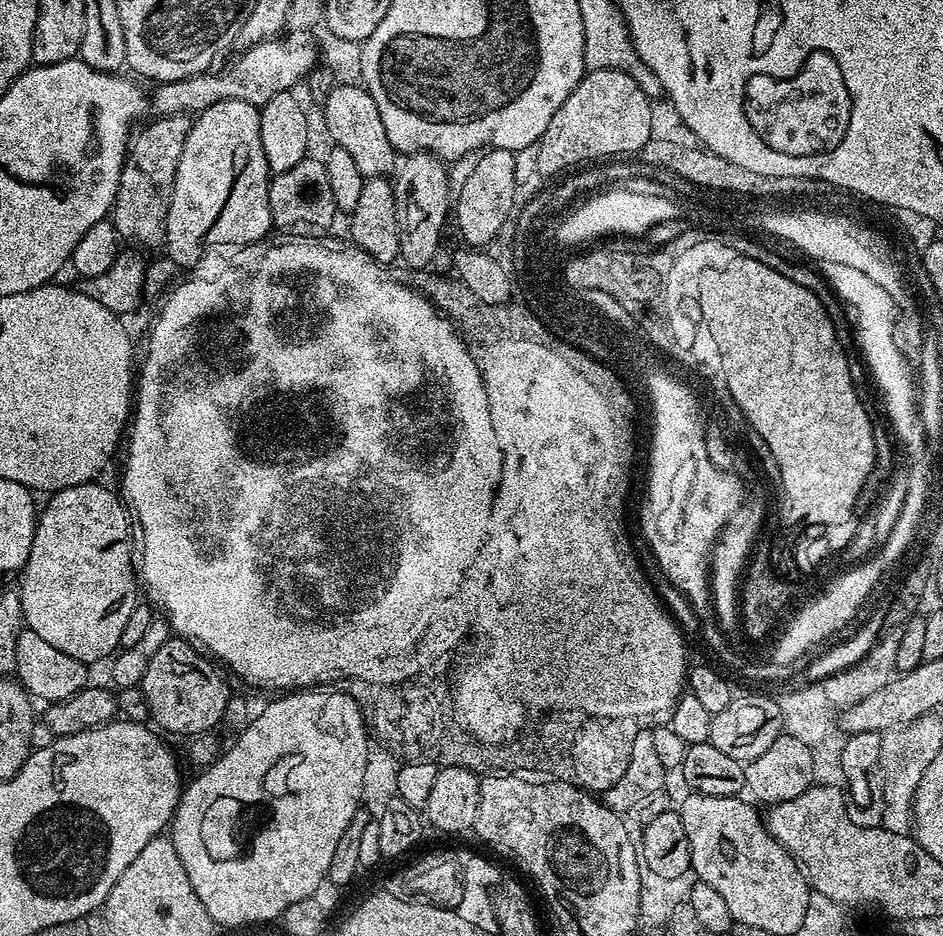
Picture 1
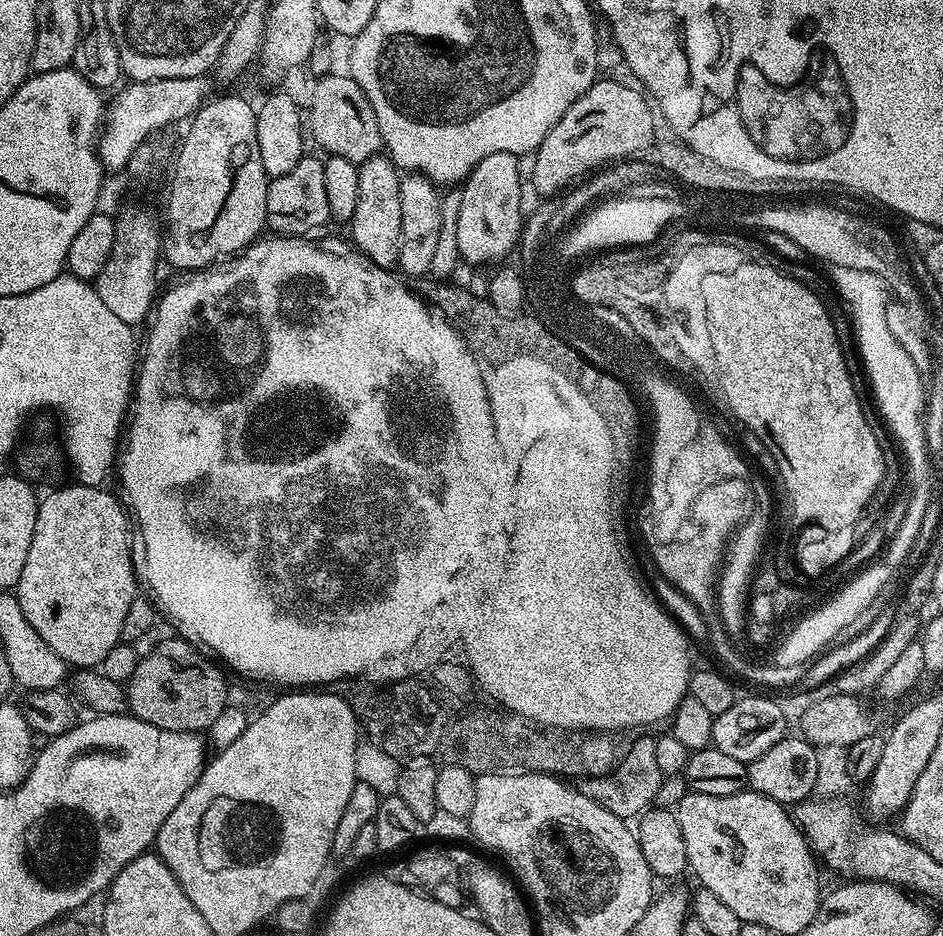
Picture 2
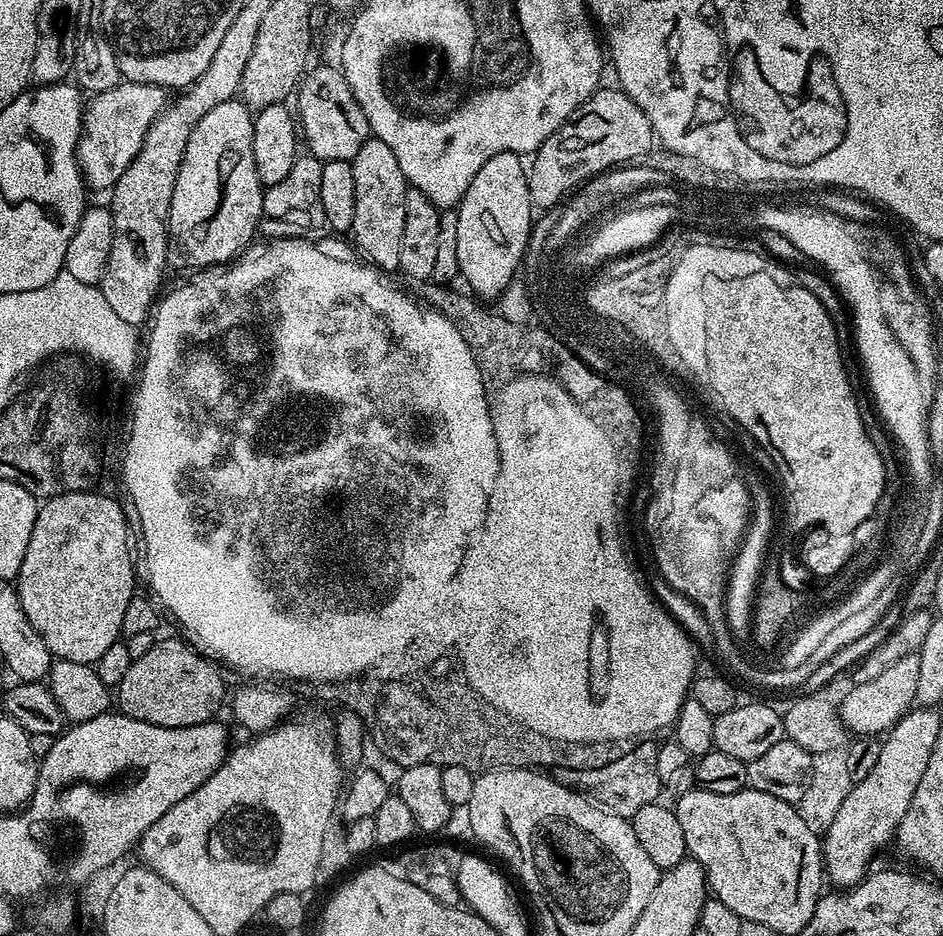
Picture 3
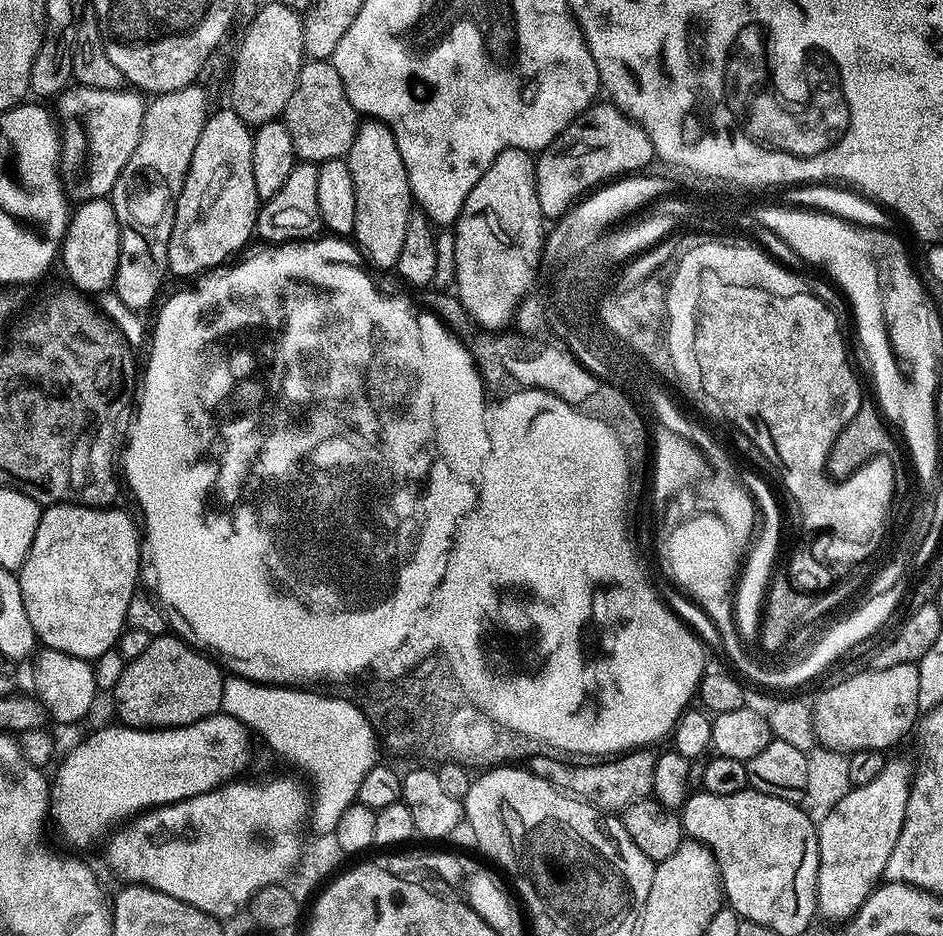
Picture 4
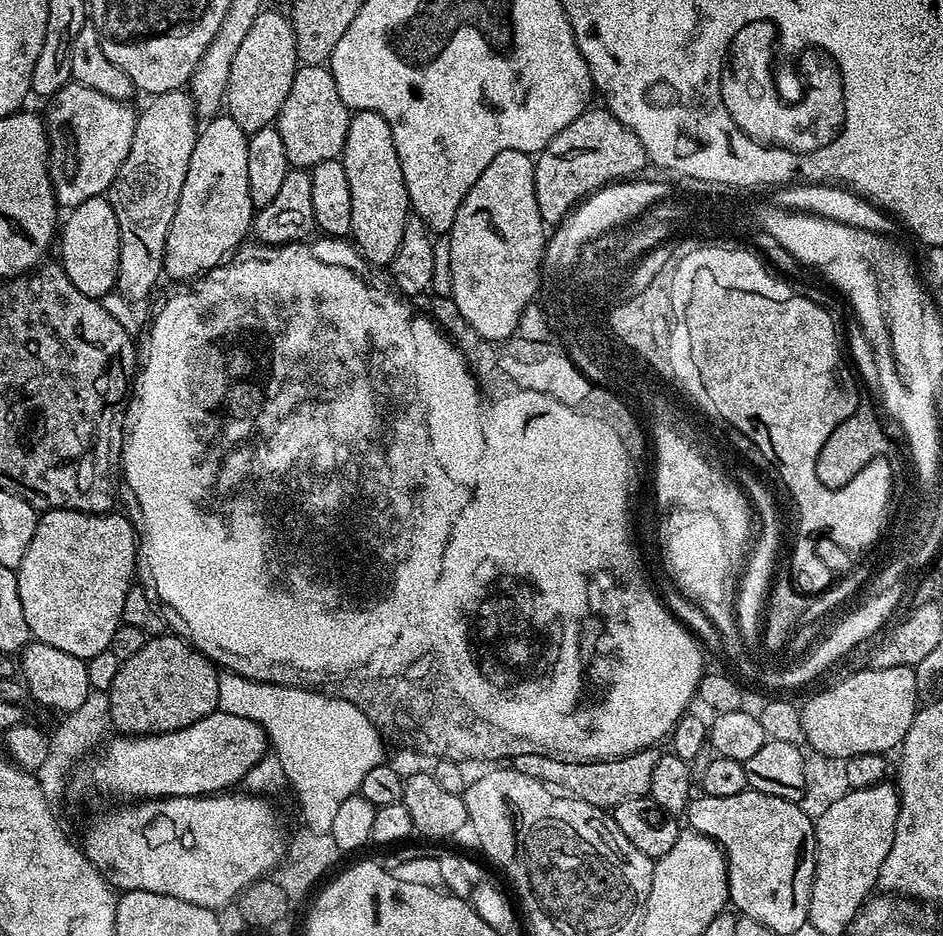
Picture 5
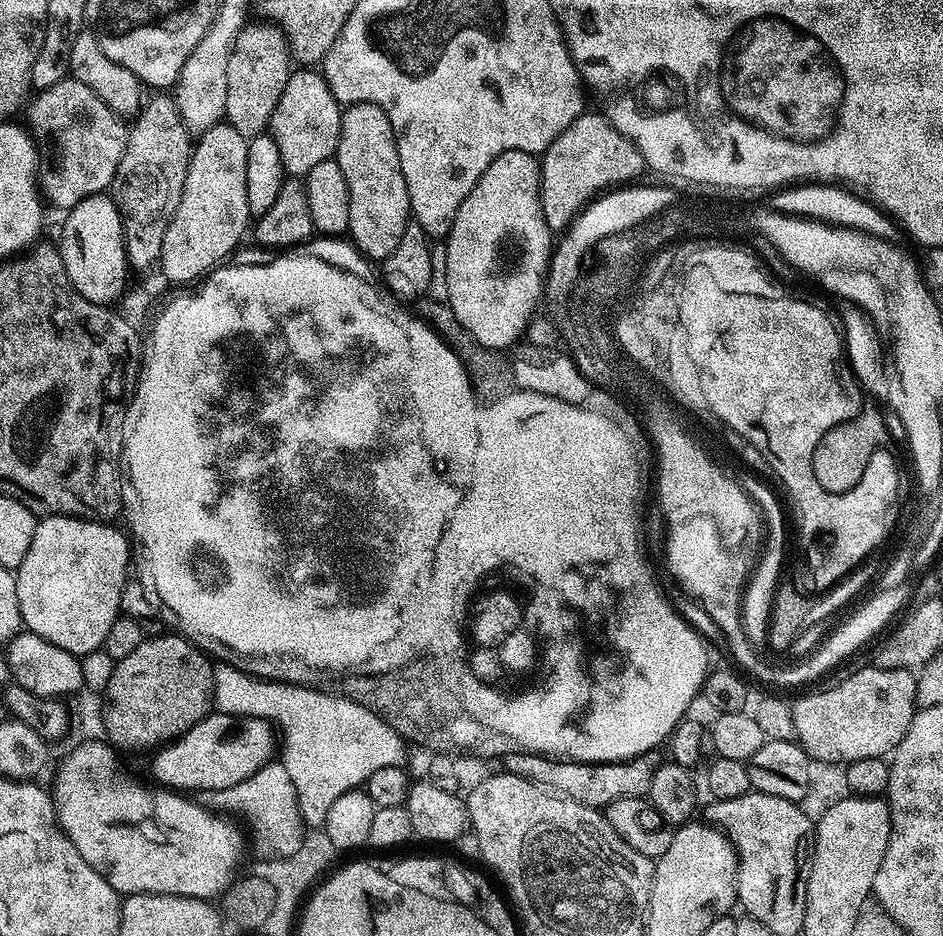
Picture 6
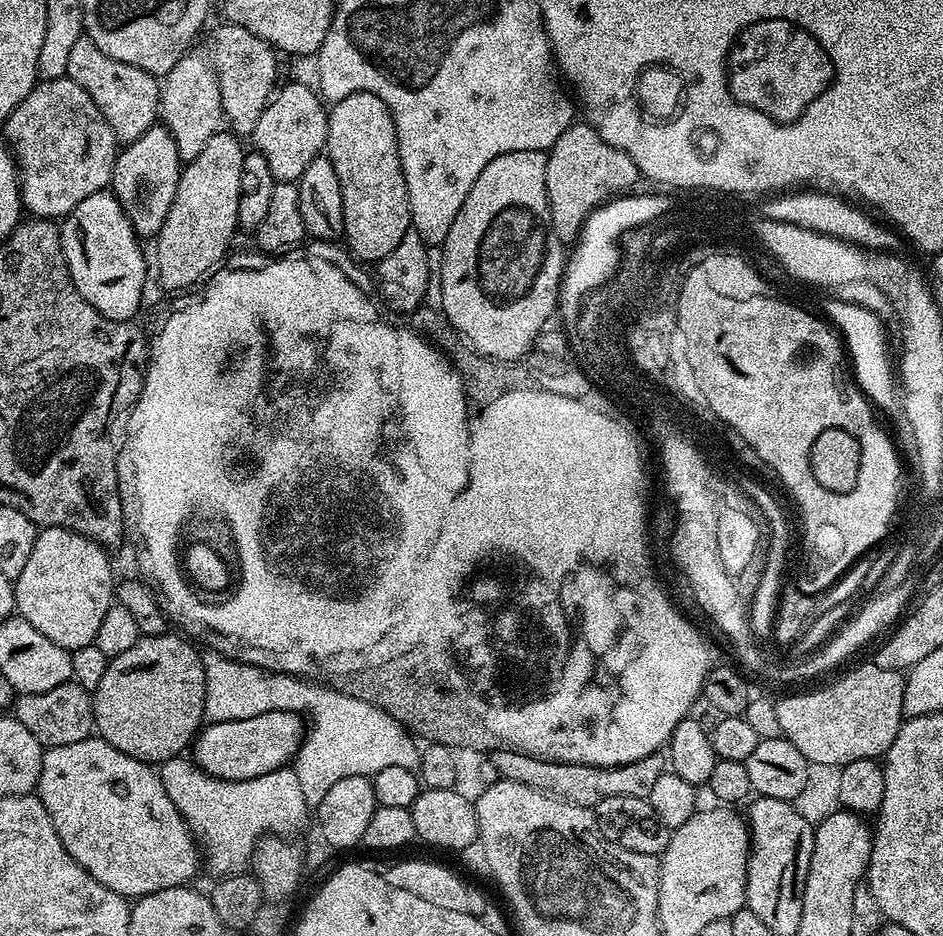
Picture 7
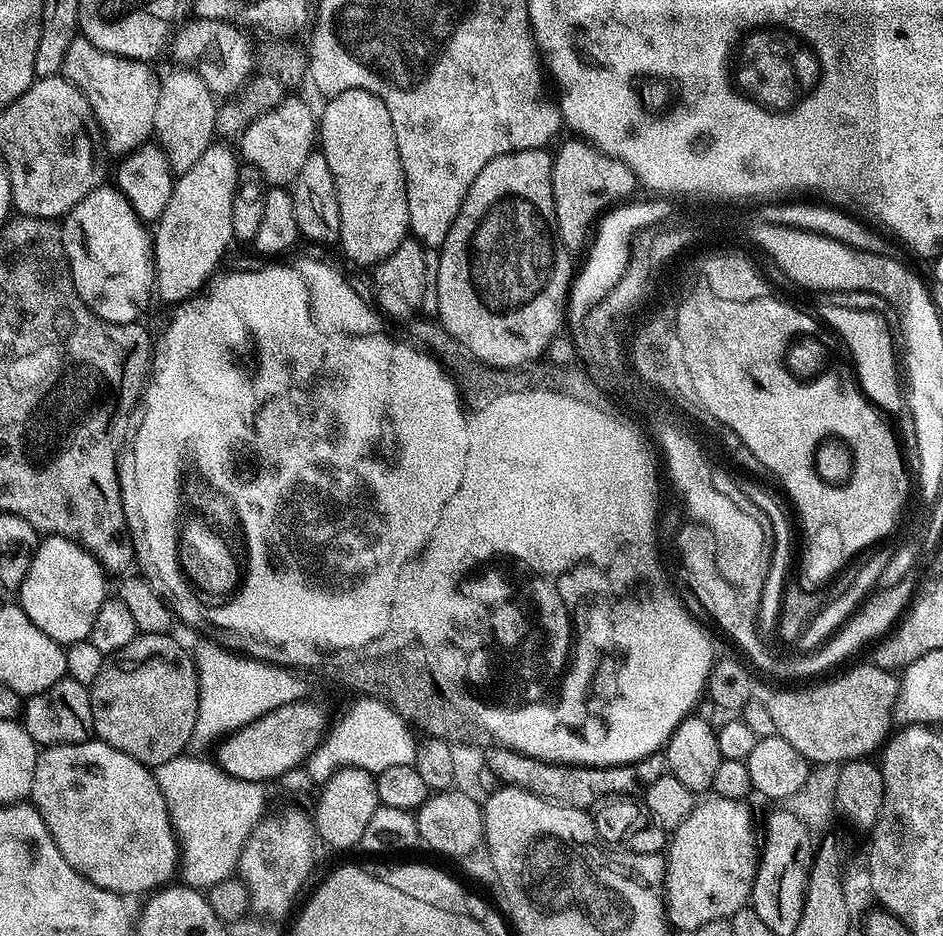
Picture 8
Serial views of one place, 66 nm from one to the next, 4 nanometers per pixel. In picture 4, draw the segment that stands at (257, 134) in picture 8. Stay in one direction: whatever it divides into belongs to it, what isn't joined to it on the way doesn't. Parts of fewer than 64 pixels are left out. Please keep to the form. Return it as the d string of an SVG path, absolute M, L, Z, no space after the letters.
M309 59L303 64L294 94L284 107L282 122L290 130L294 150L301 161L319 166L325 160L347 157L356 137L358 113L350 98L346 98L342 78L338 78L338 70L331 62Z

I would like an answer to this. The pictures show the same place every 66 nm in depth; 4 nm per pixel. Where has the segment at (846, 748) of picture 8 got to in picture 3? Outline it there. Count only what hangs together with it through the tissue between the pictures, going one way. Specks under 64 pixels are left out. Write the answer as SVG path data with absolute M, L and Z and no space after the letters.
M917 655L898 658L894 666L882 670L878 678L849 687L844 701L839 701L838 711L849 733L860 738L876 738L893 728L917 703L919 658Z

